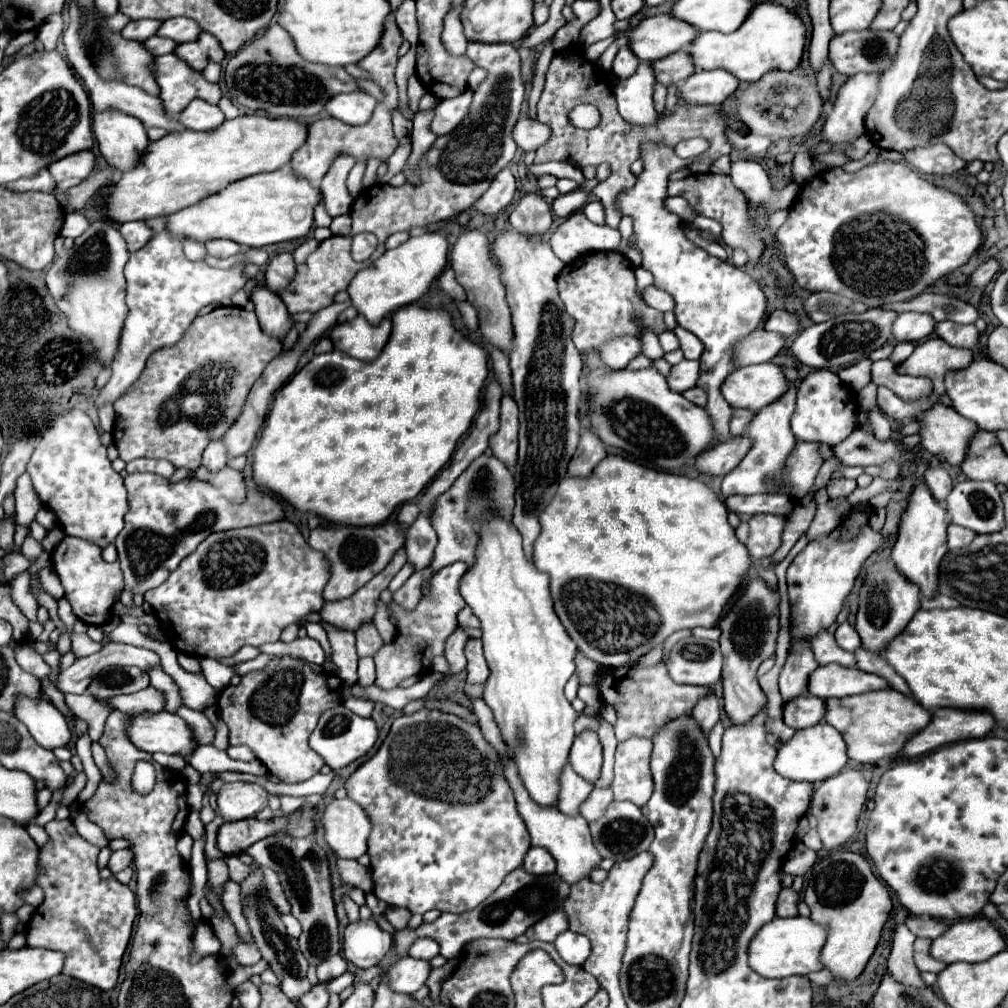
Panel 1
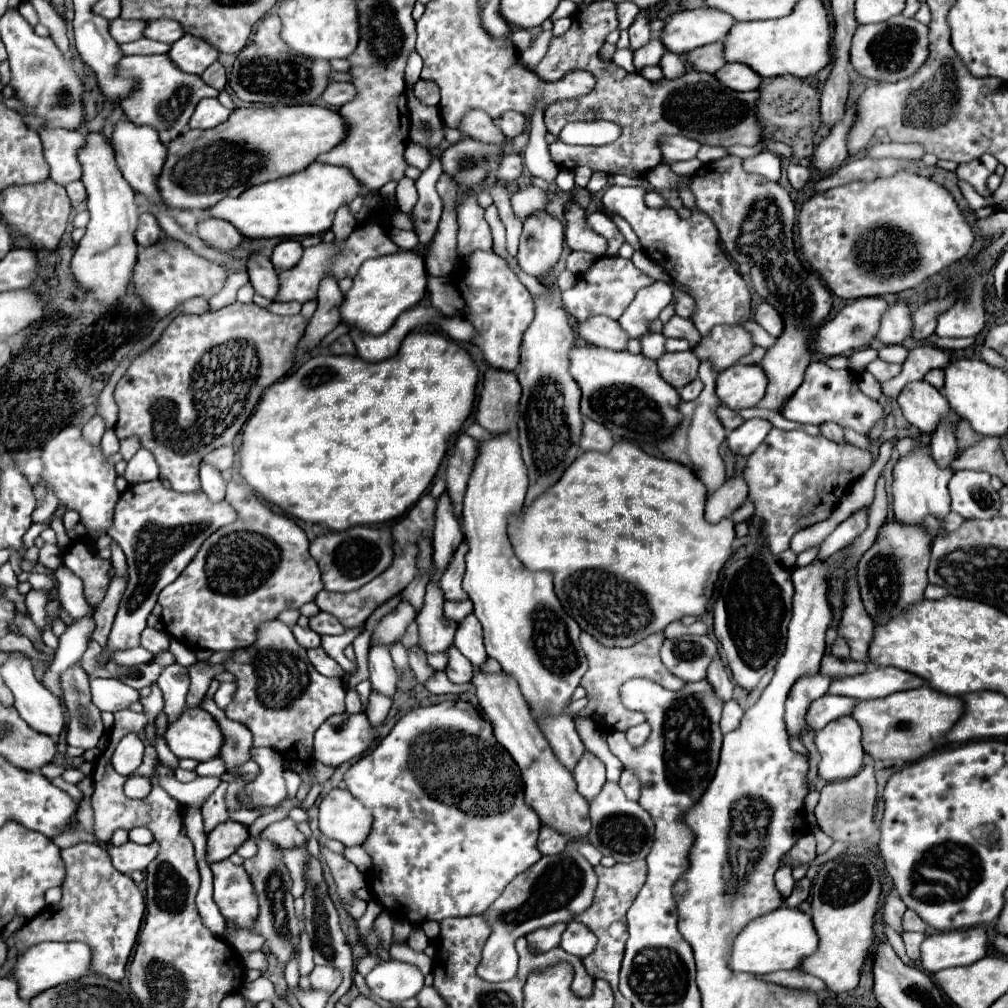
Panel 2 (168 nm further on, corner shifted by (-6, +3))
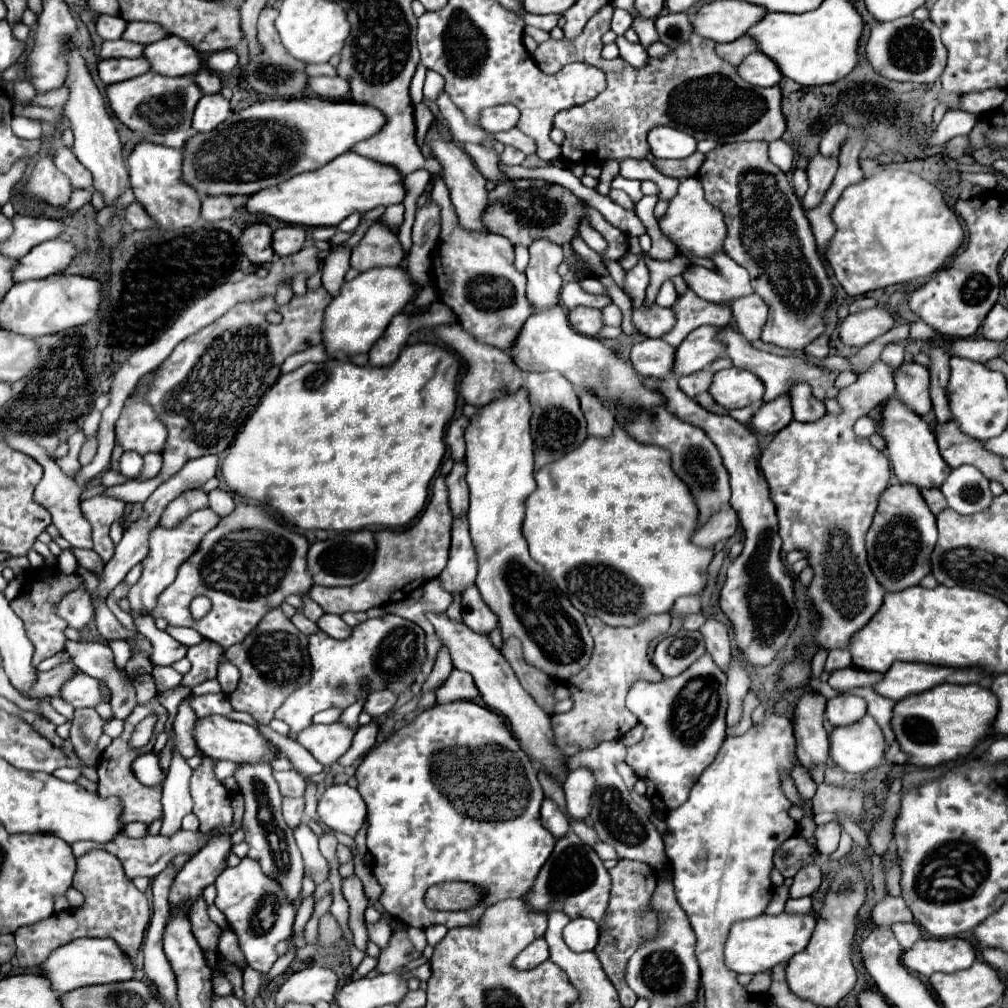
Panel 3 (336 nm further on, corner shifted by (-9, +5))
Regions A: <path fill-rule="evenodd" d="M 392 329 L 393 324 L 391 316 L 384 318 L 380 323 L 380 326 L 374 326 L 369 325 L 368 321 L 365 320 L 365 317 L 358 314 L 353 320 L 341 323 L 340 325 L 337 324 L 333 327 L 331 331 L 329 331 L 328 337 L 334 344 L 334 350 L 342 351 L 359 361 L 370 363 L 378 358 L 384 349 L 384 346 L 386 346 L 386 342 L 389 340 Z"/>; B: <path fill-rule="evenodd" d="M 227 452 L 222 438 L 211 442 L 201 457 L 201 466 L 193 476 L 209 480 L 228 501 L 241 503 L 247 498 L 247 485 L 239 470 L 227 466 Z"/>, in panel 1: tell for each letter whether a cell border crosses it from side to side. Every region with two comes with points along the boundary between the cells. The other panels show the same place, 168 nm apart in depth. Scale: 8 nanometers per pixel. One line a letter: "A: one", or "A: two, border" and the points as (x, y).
A: one
B: two, border (201, 466), (203, 465), (212, 472), (227, 466)

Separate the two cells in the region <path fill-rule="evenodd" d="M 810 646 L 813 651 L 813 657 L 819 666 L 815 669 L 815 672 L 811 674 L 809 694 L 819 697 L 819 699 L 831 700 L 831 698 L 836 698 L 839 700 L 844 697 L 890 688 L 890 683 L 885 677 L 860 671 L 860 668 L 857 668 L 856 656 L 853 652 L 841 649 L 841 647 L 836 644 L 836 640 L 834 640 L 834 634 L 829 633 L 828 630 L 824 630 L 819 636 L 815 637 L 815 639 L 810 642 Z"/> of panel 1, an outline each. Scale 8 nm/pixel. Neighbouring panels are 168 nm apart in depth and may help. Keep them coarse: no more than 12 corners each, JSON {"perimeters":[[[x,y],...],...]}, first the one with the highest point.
{"perimeters":[[[824,630],[810,642],[817,665],[857,667],[844,651]],[[818,666],[809,694],[839,700],[889,688],[885,677]]]}

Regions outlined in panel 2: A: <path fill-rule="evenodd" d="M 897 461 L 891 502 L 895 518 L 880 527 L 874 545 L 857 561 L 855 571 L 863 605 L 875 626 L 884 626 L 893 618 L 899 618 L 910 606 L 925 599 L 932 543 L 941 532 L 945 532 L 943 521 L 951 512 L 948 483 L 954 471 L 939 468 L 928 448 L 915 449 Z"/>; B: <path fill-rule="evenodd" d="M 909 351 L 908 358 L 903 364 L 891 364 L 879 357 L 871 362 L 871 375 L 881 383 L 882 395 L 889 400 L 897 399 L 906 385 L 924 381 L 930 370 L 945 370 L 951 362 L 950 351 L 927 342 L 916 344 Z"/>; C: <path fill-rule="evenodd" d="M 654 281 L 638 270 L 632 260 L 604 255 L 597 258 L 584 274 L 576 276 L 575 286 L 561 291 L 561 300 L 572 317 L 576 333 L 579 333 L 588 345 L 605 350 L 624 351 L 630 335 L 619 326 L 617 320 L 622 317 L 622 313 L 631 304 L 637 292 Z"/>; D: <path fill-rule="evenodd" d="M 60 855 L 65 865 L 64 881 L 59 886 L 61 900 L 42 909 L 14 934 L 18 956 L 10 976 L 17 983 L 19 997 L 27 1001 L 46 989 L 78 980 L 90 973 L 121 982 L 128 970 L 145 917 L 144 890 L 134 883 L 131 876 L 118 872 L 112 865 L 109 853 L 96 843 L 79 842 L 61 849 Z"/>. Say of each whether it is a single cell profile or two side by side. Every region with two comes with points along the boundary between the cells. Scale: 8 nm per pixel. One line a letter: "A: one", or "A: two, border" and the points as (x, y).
A: two, border (895, 518), (898, 522), (904, 524), (920, 526), (930, 535), (932, 541)
B: two, border (901, 364), (901, 369), (894, 377), (881, 383)
C: two, border (616, 321), (599, 314), (574, 324)
D: two, border (18, 955), (26, 948), (42, 941), (82, 941), (90, 950), (88, 968), (91, 972)

